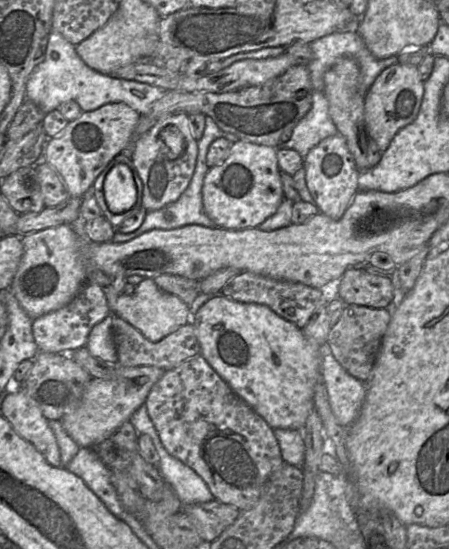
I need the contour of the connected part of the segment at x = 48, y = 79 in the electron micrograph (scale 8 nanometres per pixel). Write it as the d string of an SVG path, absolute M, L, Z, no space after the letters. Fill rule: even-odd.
M56 31L51 32L45 57L26 83L26 99L36 104L44 114L57 109L64 102L75 101L83 112L96 110L108 103L124 103L144 115L166 92L150 84L104 75L89 68L76 53L75 45Z

